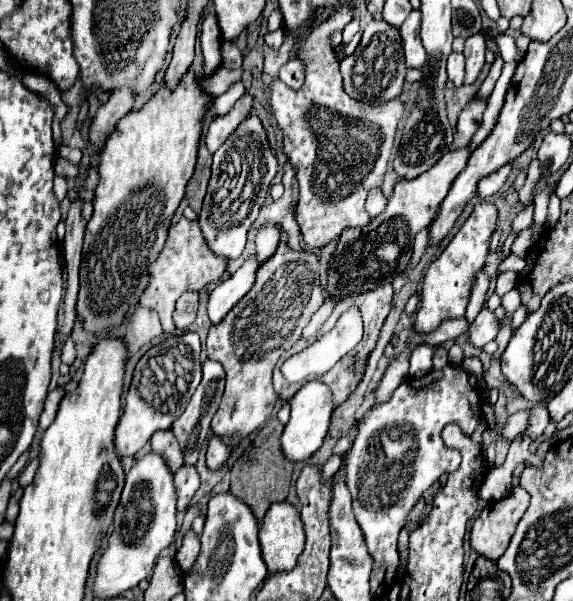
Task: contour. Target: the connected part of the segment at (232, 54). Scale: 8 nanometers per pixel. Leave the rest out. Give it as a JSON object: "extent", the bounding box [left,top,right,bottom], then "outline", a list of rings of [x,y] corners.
{"extent":[222,42,242,70],"outline":[[[234,42],[222,44],[222,66],[228,70],[236,70],[242,66],[242,52]]]}

